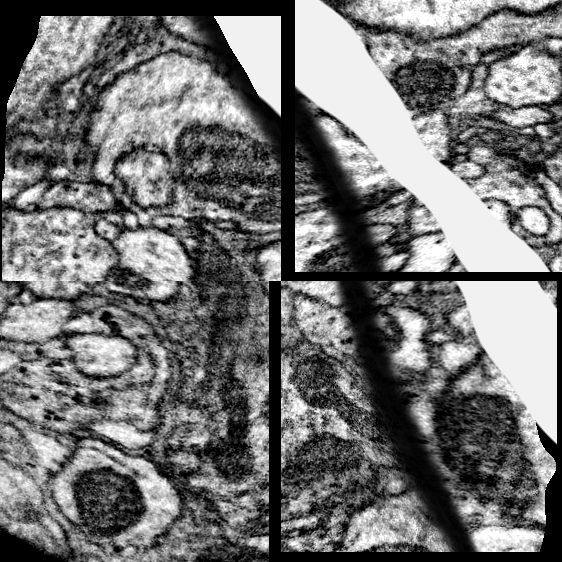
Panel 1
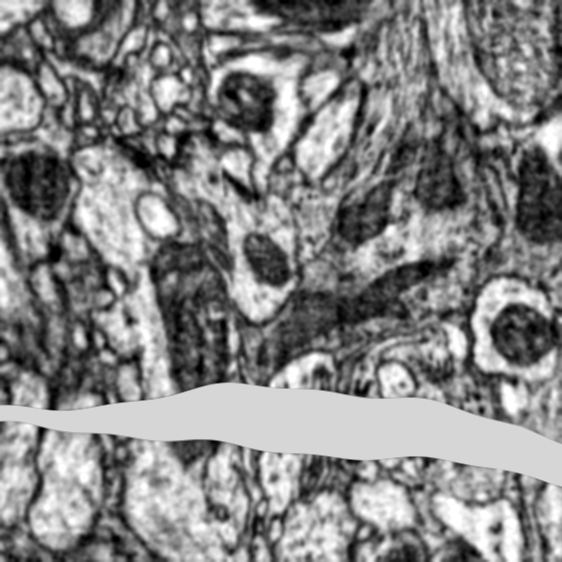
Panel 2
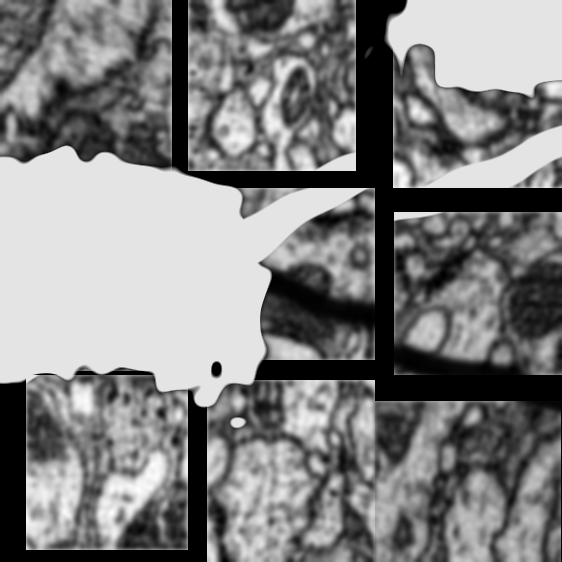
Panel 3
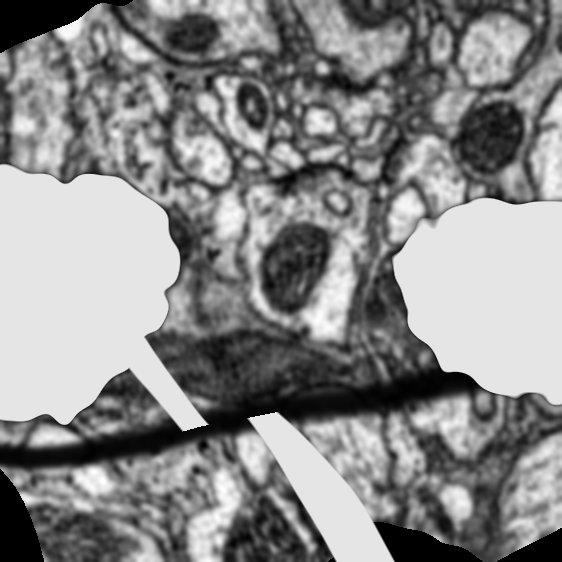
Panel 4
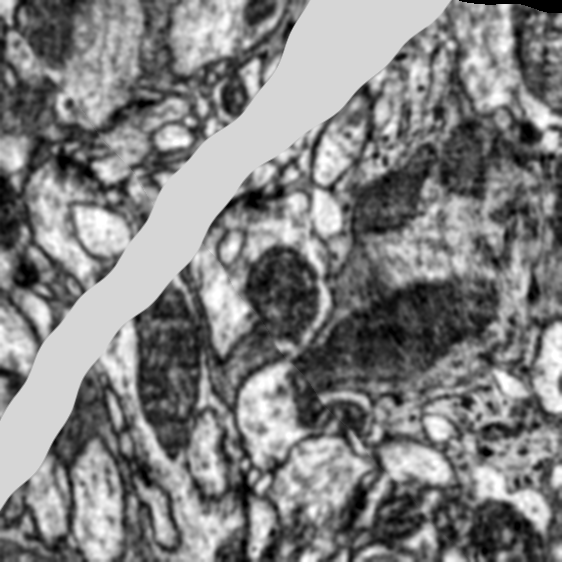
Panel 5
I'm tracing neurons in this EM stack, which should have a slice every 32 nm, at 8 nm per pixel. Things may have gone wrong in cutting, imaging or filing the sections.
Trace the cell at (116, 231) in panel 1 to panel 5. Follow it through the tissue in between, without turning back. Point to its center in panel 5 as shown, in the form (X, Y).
(262, 485)

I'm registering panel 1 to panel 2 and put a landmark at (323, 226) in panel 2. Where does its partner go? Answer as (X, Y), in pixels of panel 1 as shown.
(320, 339)

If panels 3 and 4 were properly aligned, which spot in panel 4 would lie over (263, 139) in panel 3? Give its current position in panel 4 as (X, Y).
(241, 153)

